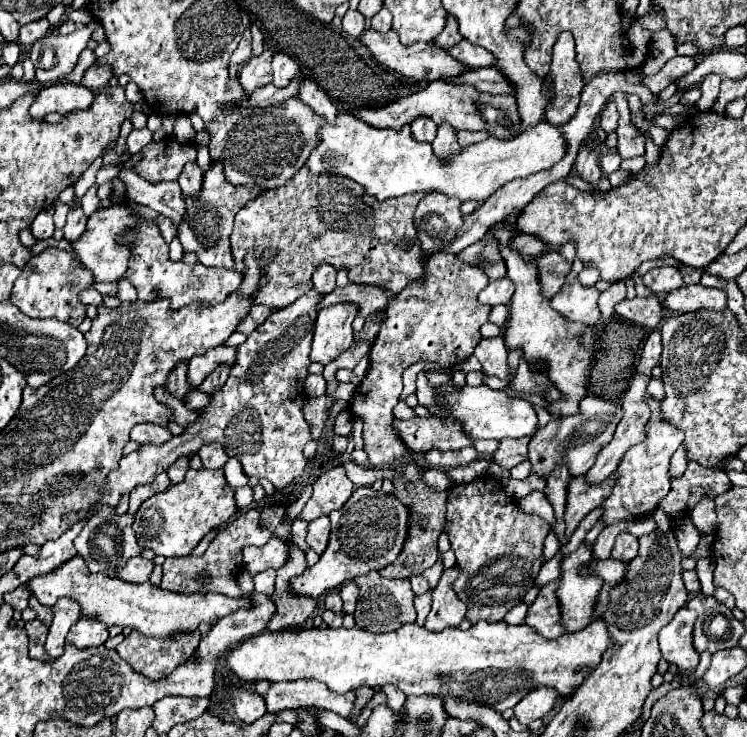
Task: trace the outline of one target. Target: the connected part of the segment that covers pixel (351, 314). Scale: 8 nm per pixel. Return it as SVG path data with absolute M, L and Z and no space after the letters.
M340 302L322 308L316 318L310 360L328 364L342 354L354 340L352 320L358 316L358 304Z

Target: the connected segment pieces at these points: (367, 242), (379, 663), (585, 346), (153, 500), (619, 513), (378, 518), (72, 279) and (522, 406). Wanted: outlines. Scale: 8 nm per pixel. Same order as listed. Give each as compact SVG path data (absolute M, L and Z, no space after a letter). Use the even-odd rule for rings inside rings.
M306 166L284 186L262 192L258 198L250 200L234 220L234 230L230 234L230 248L234 258L234 270L244 272L244 256L252 252L256 260L264 260L266 250L274 250L276 254L262 266L262 278L258 290L252 296L254 304L264 304L268 308L284 308L304 296L310 288L310 274L322 262L332 264L334 268L348 268L350 282L356 284L378 284L386 286L392 292L402 292L410 280L416 280L424 274L424 260L420 260L420 244L416 240L416 232L412 228L412 212L416 204L424 196L418 194L404 194L392 200L374 200L346 176L338 174L312 174Z
M602 618L594 620L586 628L564 634L556 640L546 640L536 630L532 630L528 624L506 624L496 622L478 622L470 626L468 630L460 628L446 628L442 632L430 632L424 626L418 624L404 624L398 630L386 632L386 634L372 634L364 632L360 628L310 628L310 630L282 630L282 632L260 632L248 640L244 640L240 646L232 650L228 656L228 668L246 682L252 680L270 680L270 682L282 682L282 680L298 680L298 678L312 678L324 682L334 692L348 692L362 686L376 688L394 684L404 694L432 694L432 696L452 696L456 700L468 700L486 704L498 712L504 712L508 708L514 708L528 692L532 692L538 686L554 688L560 696L568 698L576 692L576 688L584 682L586 674L590 674L602 658L602 652L606 652L614 644L608 626Z
M512 214L506 218L506 228L496 230L494 238L500 244L500 254L506 260L508 268L508 278L516 286L514 296L510 300L510 318L506 324L506 344L508 348L520 346L524 350L526 360L544 360L548 364L548 376L554 382L554 386L566 396L564 400L550 402L548 412L554 416L560 414L576 414L578 412L578 402L586 394L586 378L588 378L588 368L590 360L596 352L596 334L590 326L586 324L568 324L552 306L550 300L540 294L540 284L536 280L536 266L534 262L524 262L520 254L512 248L508 248L508 242L512 240L510 226L516 222L518 214Z
M188 468L184 482L172 484L168 492L154 494L142 502L134 514L134 532L140 548L152 548L156 554L166 558L188 556L202 536L206 536L212 528L226 524L238 512L240 508L234 500L234 488L228 486L222 468Z
M648 396L646 400L650 408L650 420L646 424L646 438L638 446L632 446L620 460L616 468L616 484L610 492L610 496L602 502L602 516L600 520L604 526L618 524L618 522L632 522L632 520L642 520L648 518L656 508L658 502L666 496L670 490L670 476L668 476L668 466L670 458L676 452L676 448L682 444L684 434L670 424L664 424L660 420L660 404L656 402L654 396Z
M360 486L340 510L332 512L330 522L330 540L324 554L320 554L320 560L290 580L290 590L294 596L310 596L320 600L328 590L334 590L348 580L364 576L372 570L380 572L392 564L408 538L410 510L396 500L394 494L384 494L382 490L376 492L372 486Z
M46 248L44 252L32 256L24 266L20 278L12 288L12 304L16 304L30 318L56 318L60 322L78 326L84 320L84 308L78 300L78 292L94 282L92 272L82 268L66 250Z
M420 372L416 380L416 398L420 404L428 406L428 410L434 416L448 418L454 416L462 422L466 434L474 440L478 438L492 438L492 440L504 440L504 438L522 438L522 436L534 436L538 430L538 416L534 406L524 398L512 398L506 392L492 390L488 386L462 386L458 392L454 392L454 384L442 384L442 386L428 386L426 376ZM438 392L446 394L444 404L434 404L434 398ZM442 406L452 406L452 412L444 414Z

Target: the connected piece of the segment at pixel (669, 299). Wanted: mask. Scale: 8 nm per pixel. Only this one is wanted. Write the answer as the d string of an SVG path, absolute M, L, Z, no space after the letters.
M702 284L682 286L676 292L668 292L664 304L672 312L694 312L698 308L708 308L716 312L724 312L728 308L726 292L720 288L706 288Z

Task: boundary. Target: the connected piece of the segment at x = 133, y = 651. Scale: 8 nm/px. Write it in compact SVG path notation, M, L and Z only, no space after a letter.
M199 629L190 634L177 634L176 640L152 640L140 632L130 632L130 636L116 646L116 652L136 672L150 680L160 680L168 676L180 662L190 658L200 640Z

